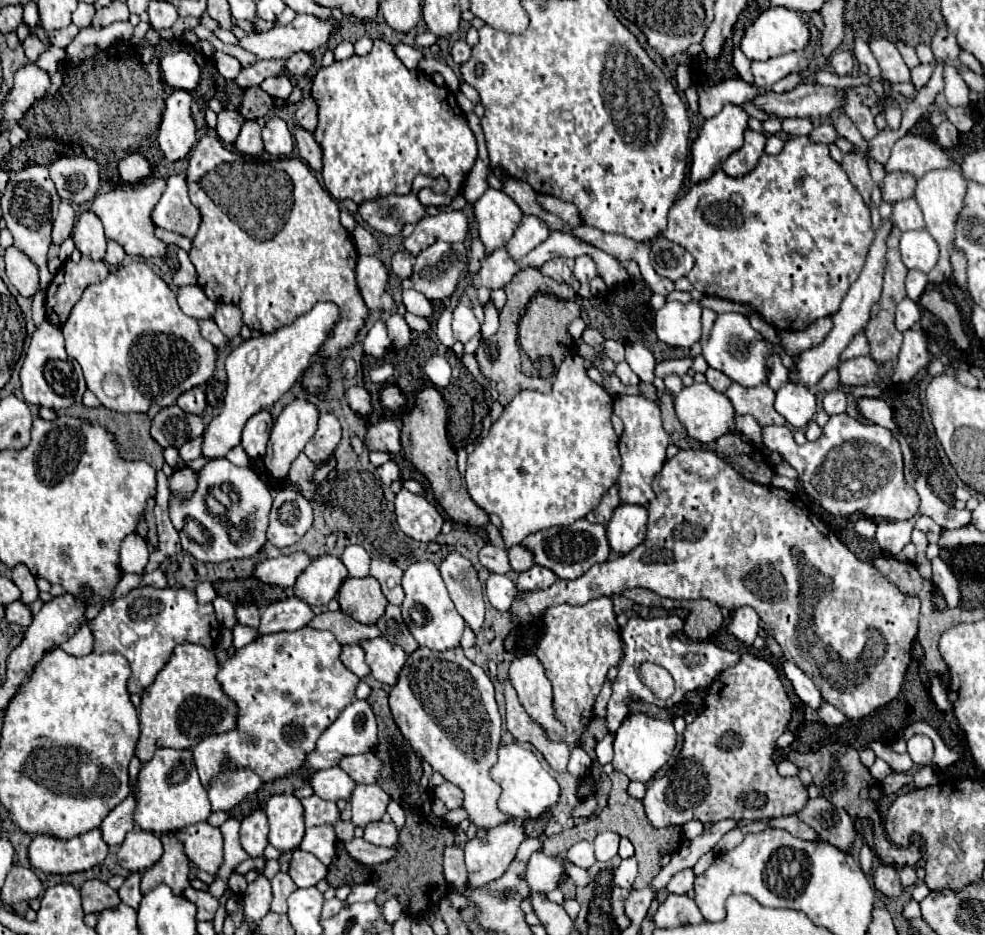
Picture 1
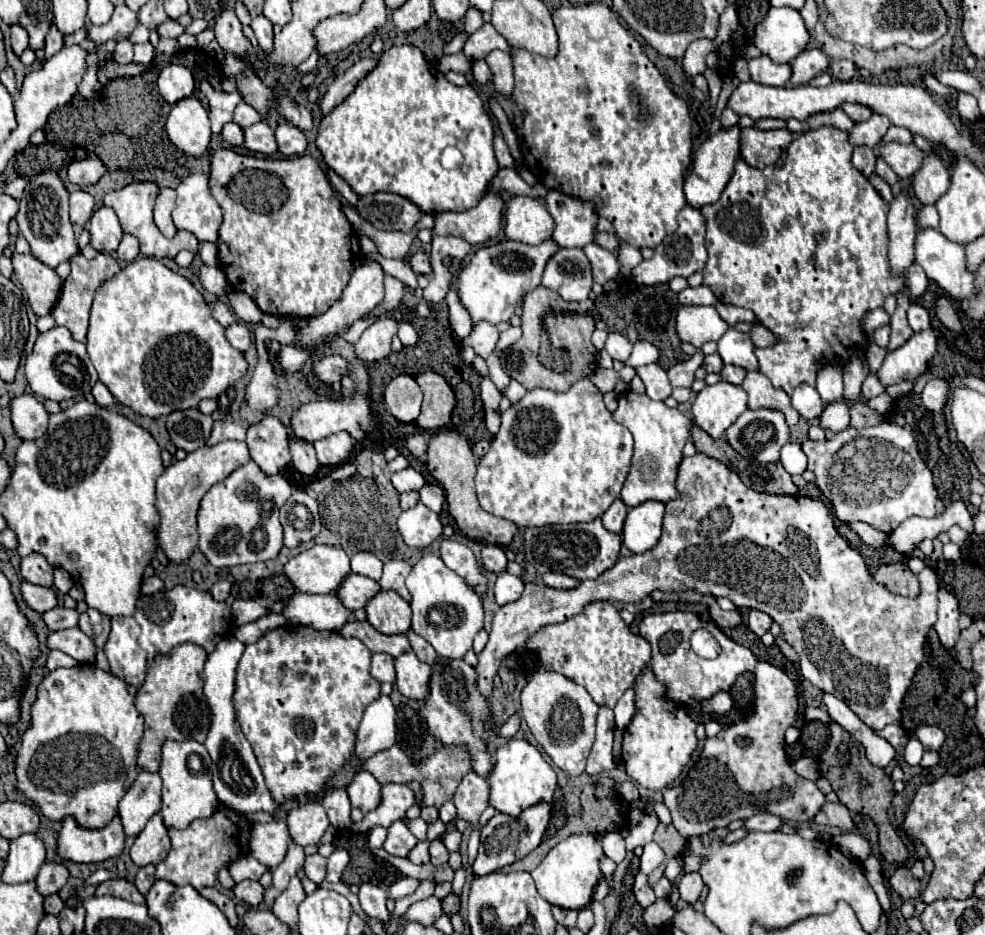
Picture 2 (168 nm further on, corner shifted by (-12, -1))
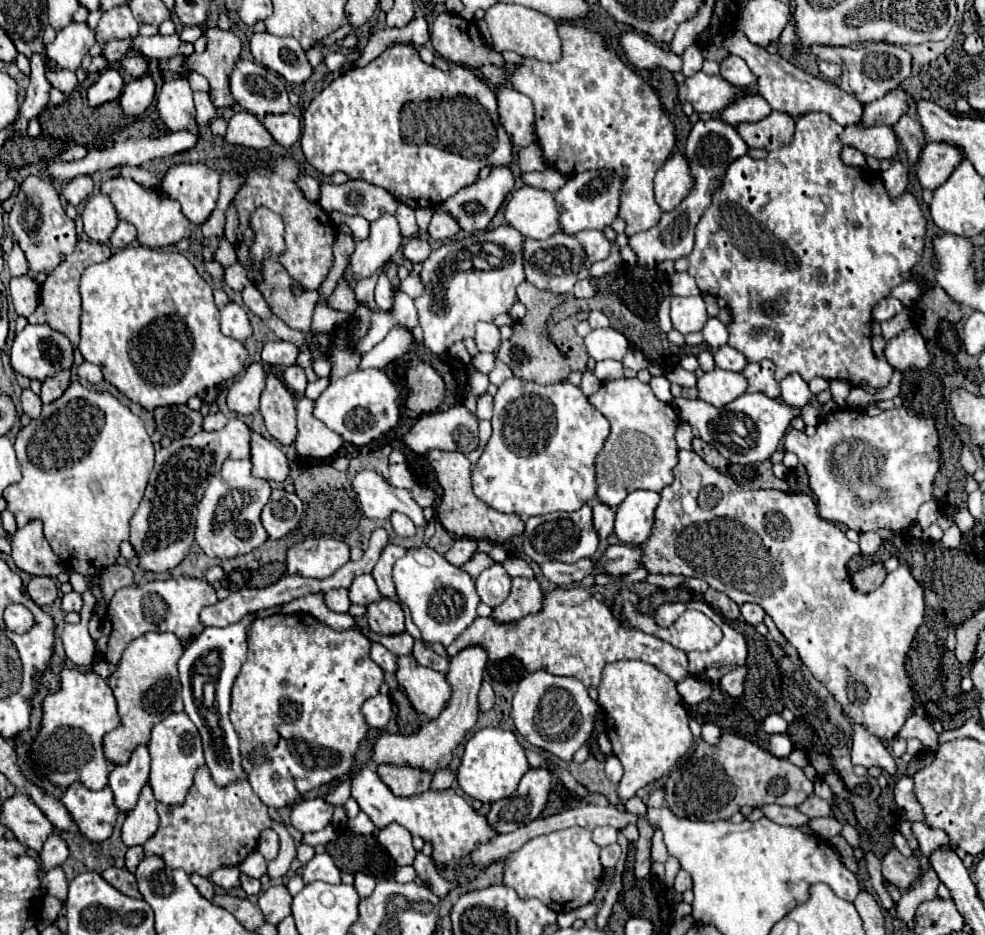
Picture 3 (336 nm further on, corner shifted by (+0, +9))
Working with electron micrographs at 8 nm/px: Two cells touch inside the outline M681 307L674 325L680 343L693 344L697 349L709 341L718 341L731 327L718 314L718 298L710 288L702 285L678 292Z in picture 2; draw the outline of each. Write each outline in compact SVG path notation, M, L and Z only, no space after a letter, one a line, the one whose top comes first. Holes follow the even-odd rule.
M702 285L699 287L688 287L678 292L680 305L716 305L718 298L710 288Z
M681 305L675 319L674 327L680 343L693 344L697 349L701 349L706 342L718 341L731 327L719 317L716 305Z

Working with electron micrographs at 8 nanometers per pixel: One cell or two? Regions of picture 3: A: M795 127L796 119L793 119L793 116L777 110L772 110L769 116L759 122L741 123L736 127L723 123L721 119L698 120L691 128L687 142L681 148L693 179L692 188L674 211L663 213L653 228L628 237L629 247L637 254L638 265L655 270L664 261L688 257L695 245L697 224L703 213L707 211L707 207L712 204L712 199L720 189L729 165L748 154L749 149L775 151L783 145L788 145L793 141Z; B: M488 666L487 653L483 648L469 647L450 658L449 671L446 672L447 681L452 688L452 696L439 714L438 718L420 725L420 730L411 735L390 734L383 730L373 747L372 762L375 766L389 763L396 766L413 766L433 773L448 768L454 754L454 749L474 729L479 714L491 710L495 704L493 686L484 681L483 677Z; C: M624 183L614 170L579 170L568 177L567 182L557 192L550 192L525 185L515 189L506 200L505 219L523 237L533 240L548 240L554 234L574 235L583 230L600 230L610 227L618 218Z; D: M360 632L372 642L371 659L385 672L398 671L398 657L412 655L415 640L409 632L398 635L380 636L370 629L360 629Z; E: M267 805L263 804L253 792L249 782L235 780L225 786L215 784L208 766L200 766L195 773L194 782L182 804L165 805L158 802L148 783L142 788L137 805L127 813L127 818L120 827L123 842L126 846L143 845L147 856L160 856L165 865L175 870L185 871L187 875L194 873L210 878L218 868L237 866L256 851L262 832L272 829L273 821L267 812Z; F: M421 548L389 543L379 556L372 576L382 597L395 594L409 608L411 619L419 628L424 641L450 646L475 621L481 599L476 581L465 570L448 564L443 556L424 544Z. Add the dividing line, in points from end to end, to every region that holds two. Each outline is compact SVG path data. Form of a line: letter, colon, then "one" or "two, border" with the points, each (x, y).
A: two, border (736, 127), (738, 135), (750, 148)
B: two, border (483, 680), (476, 695), (477, 710), (480, 713)
C: two, border (554, 192), (554, 199), (561, 212), (558, 223), (562, 230)
D: two, border (372, 643), (376, 641), (398, 656)
E: two, border (158, 802), (155, 805), (159, 819), (158, 826), (141, 844)
F: two, border (407, 547), (405, 554), (394, 563), (391, 570), (391, 578), (396, 593)

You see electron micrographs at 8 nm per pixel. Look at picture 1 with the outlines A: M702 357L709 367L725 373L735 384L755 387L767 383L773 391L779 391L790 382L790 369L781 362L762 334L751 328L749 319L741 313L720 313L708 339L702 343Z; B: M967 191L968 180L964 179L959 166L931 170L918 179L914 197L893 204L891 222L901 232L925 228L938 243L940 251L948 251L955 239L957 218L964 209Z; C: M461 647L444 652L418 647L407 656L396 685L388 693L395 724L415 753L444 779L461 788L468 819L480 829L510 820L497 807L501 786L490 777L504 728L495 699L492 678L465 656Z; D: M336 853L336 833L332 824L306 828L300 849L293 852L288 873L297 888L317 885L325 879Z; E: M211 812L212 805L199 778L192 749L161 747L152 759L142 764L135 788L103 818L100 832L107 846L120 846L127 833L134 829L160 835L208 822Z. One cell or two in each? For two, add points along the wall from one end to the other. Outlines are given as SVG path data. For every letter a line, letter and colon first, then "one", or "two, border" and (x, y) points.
A: two, border (774, 352), (765, 361), (769, 367), (769, 371), (766, 374), (766, 382)
B: two, border (914, 197), (920, 208), (924, 227)
C: one
D: two, border (300, 848), (311, 852), (327, 866)
E: two, border (132, 790), (135, 798), (133, 819), (137, 828)

